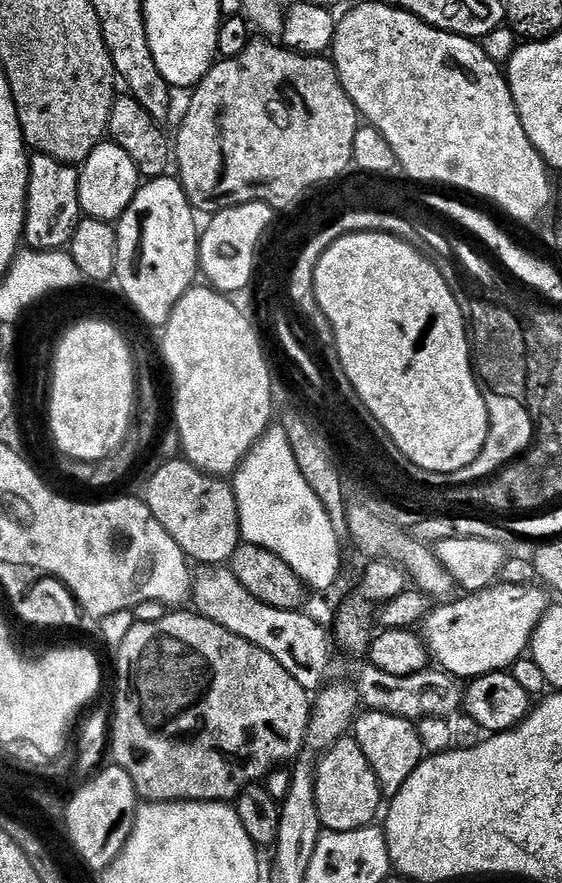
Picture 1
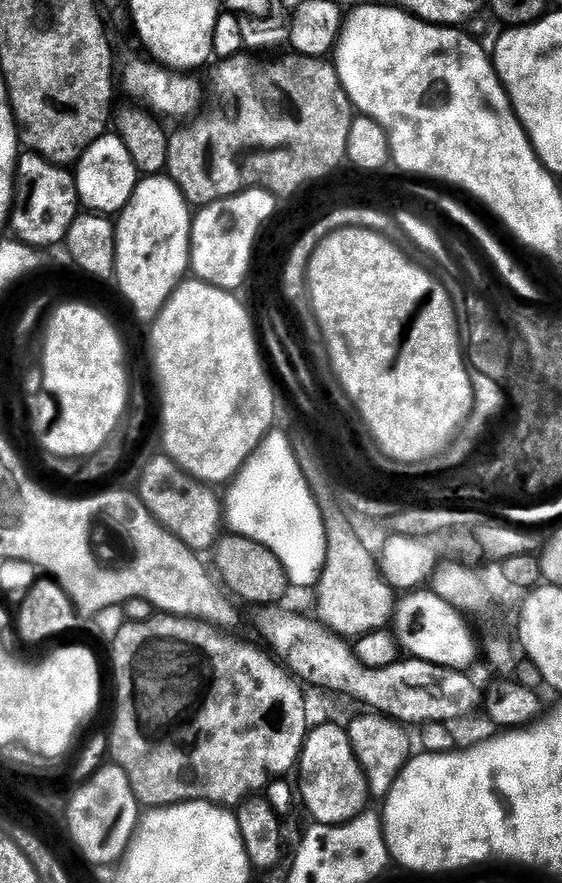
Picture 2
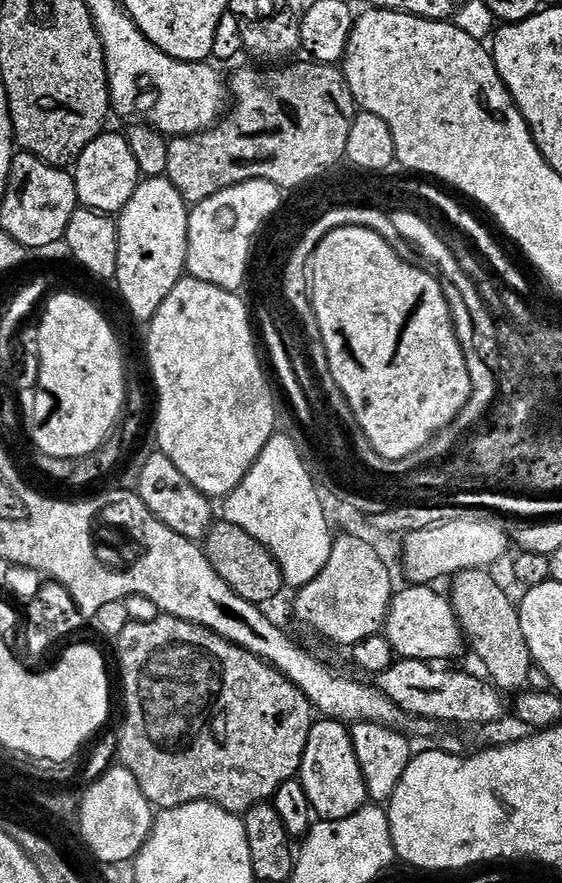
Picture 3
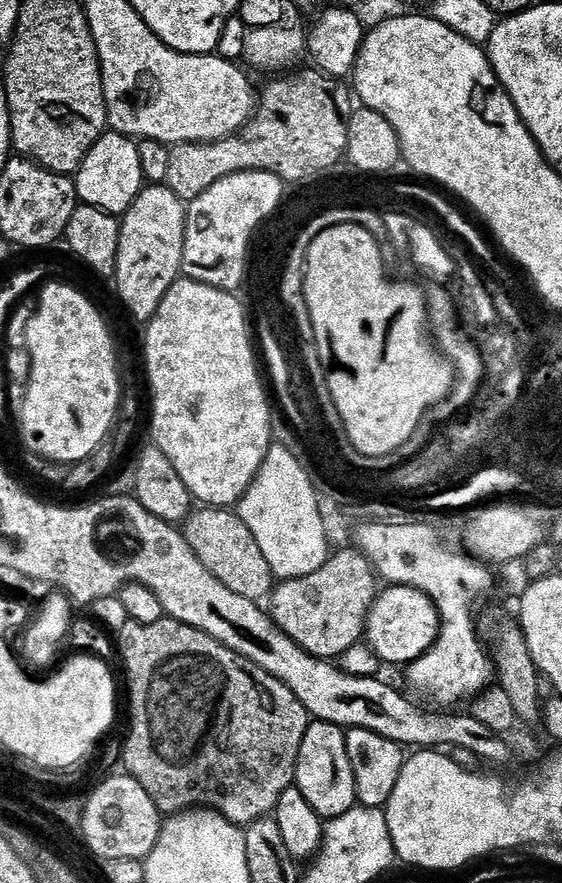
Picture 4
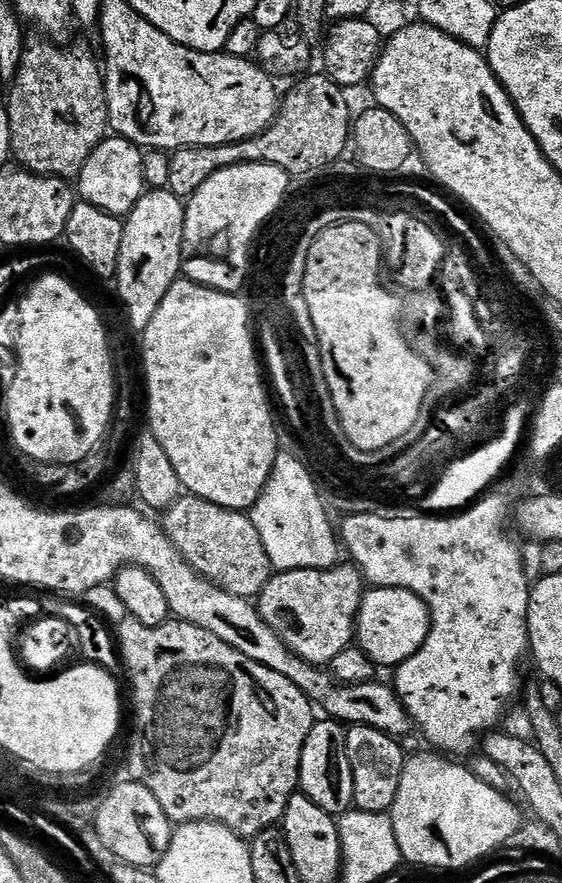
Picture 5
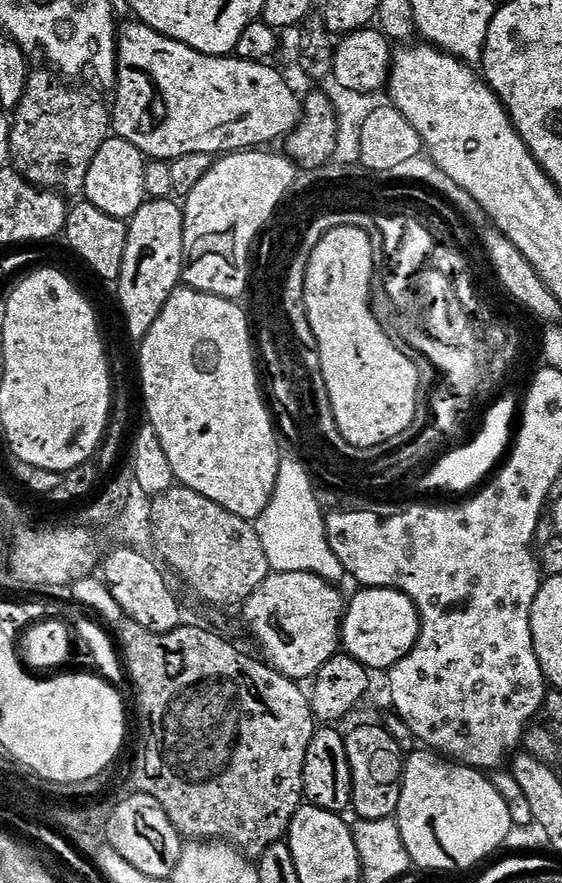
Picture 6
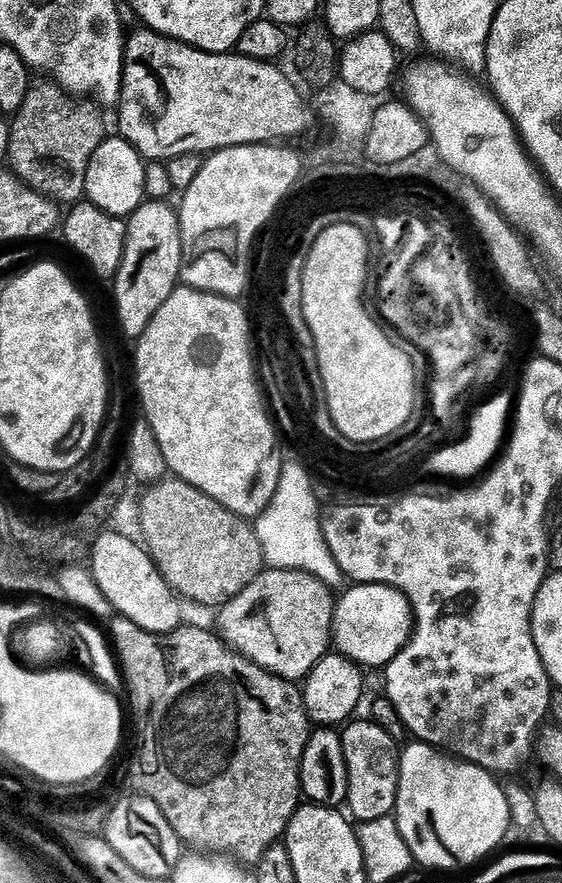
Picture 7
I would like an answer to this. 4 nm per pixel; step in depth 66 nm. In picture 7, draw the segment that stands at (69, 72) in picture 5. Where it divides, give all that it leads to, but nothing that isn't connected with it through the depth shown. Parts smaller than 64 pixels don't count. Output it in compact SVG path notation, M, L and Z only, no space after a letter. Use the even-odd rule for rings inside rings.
M32 86L21 108L11 117L7 163L16 177L39 196L44 196L57 206L75 206L85 199L86 170L90 166L90 158L94 158L94 150L98 150L100 143L106 139L106 132L98 113L83 108L80 105L83 103L73 103L61 89L47 87Z

